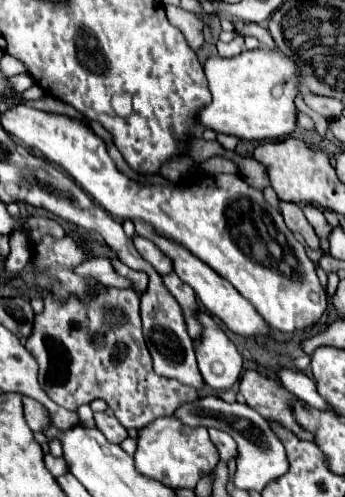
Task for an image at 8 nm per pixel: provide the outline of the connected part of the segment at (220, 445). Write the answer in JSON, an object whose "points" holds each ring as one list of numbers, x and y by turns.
{"points":[[210,430,210,438,212,438,212,442,216,444,216,448,220,450,220,458,222,458,222,460,228,462,230,458,237,457,236,442,232,442,230,434,224,434,222,430]]}

